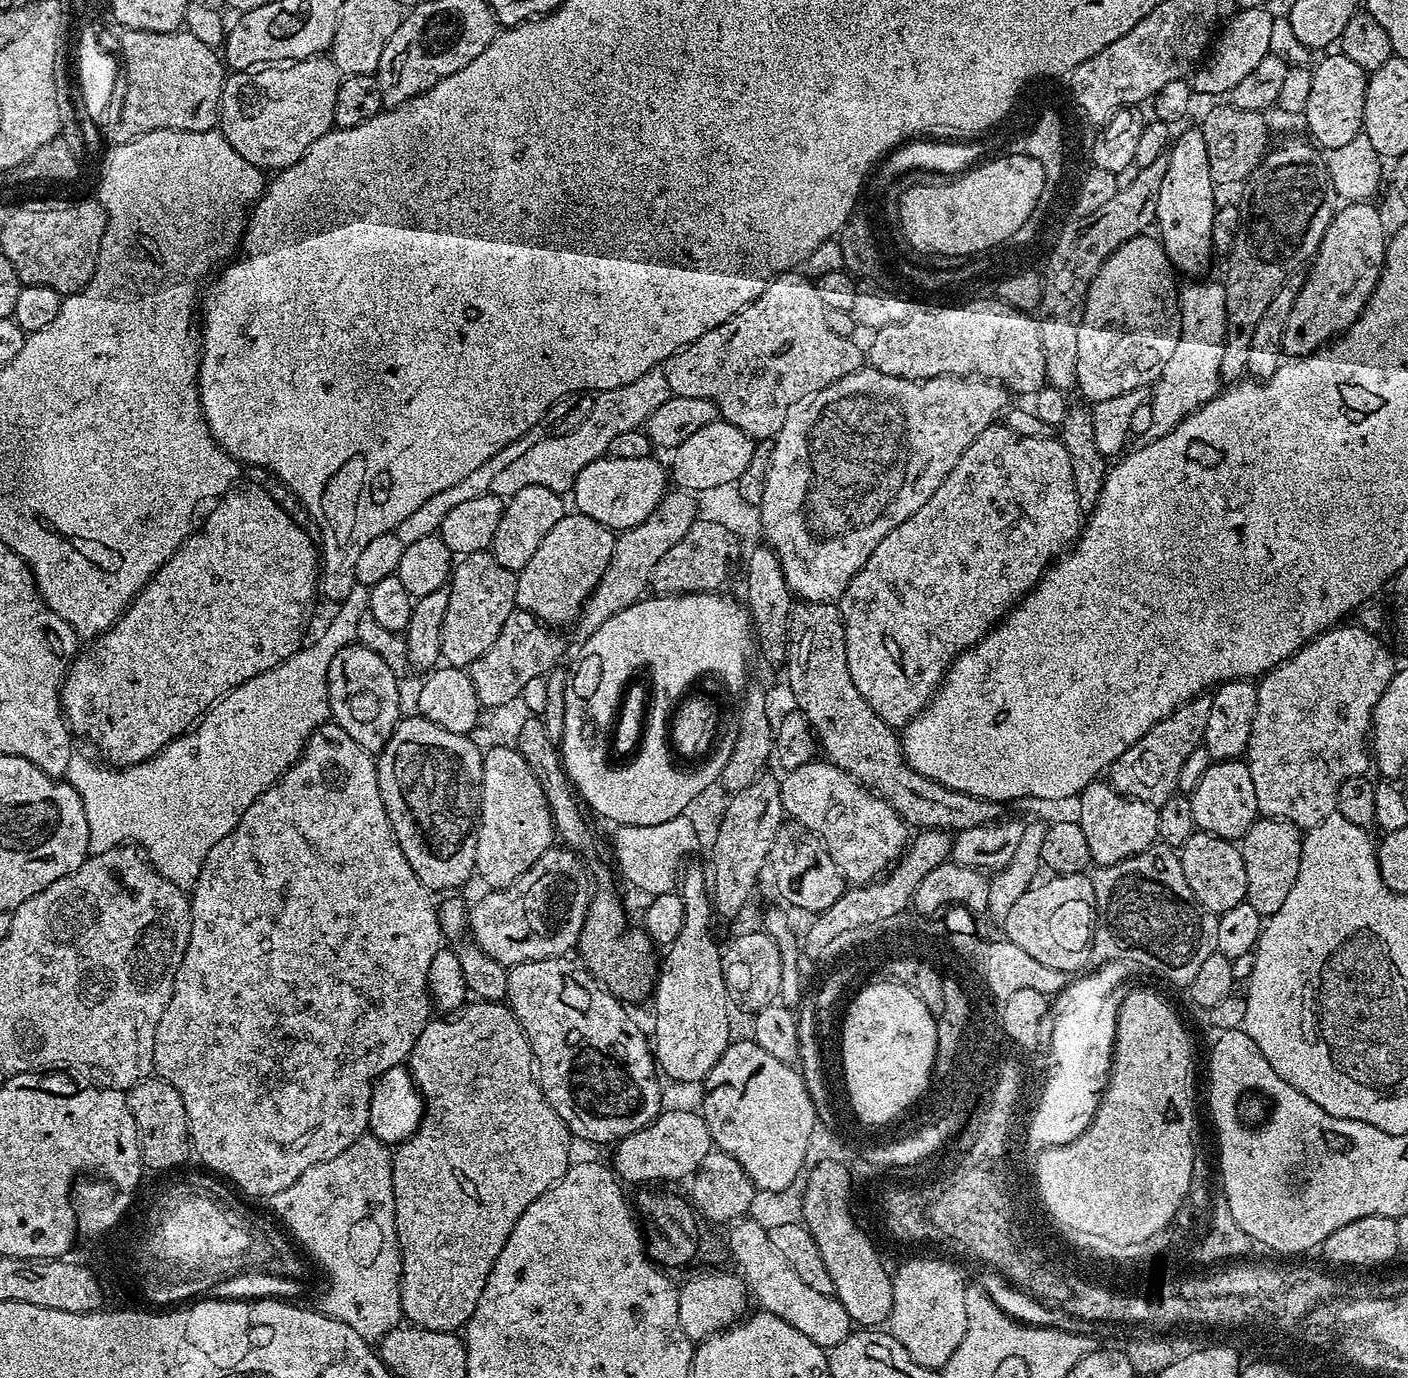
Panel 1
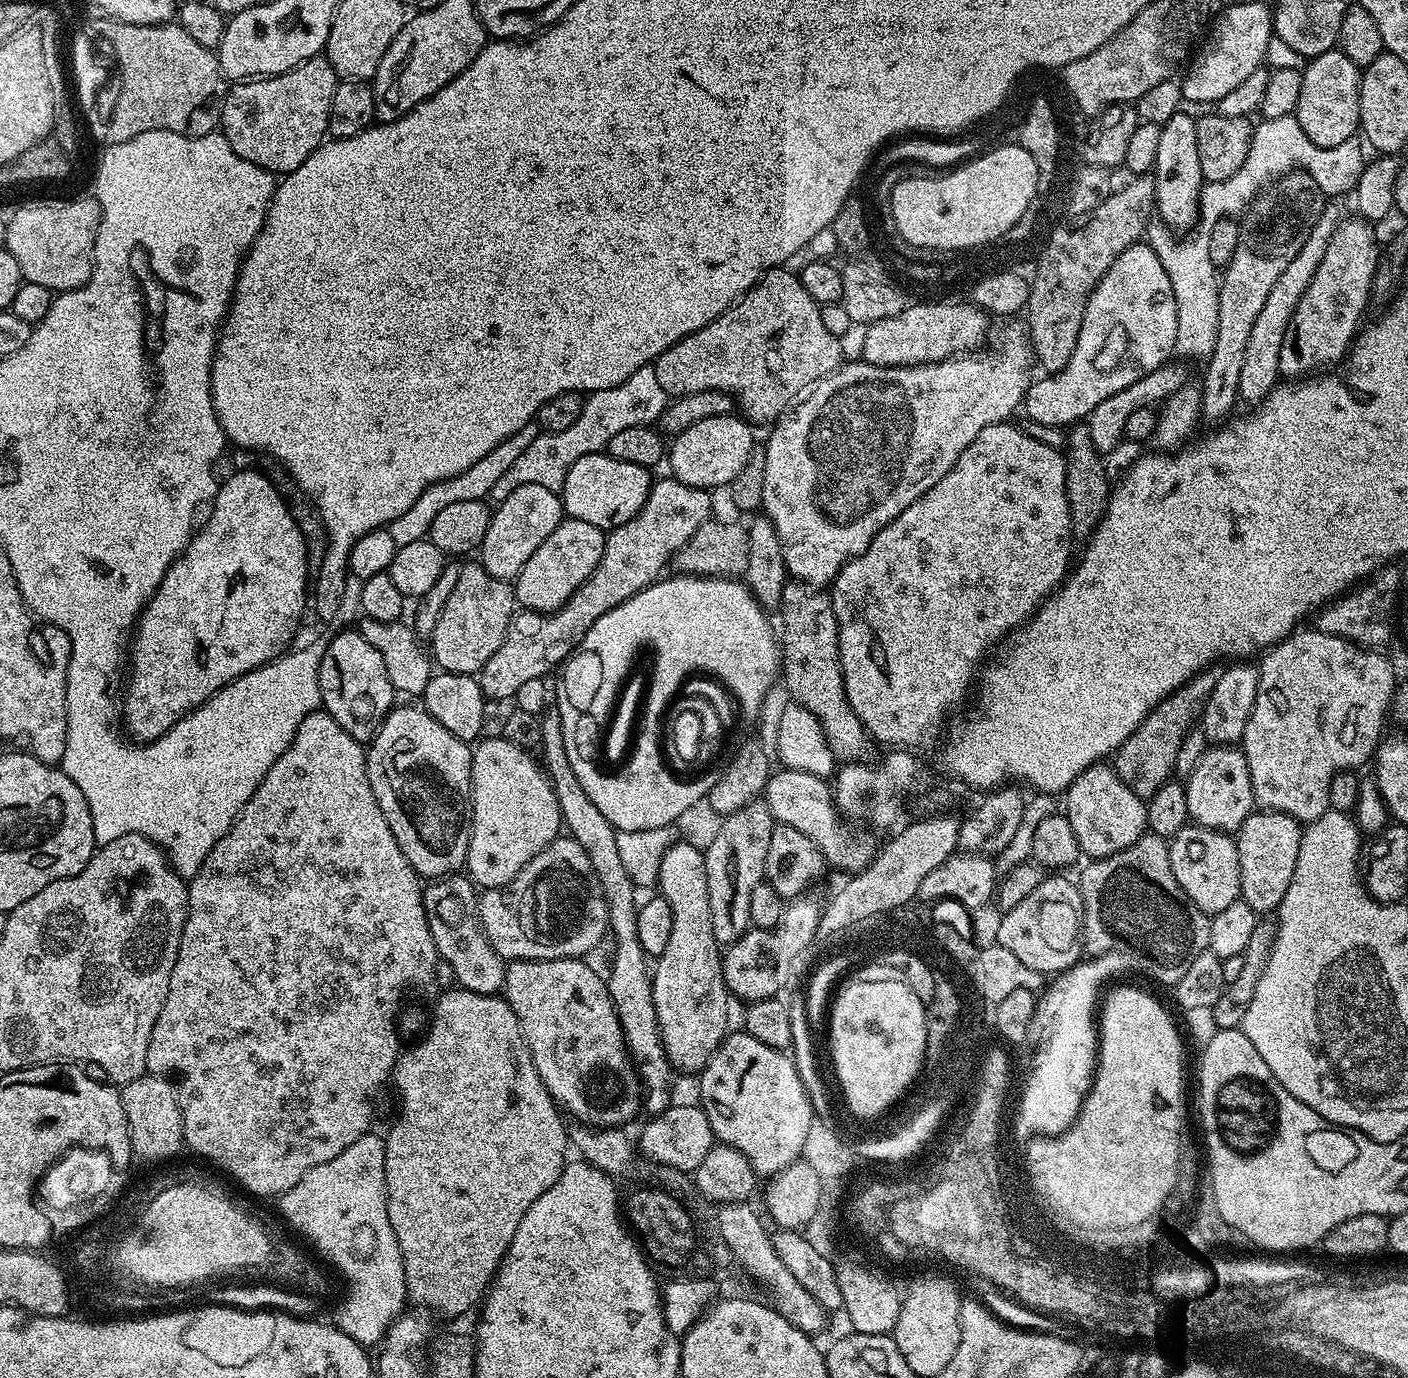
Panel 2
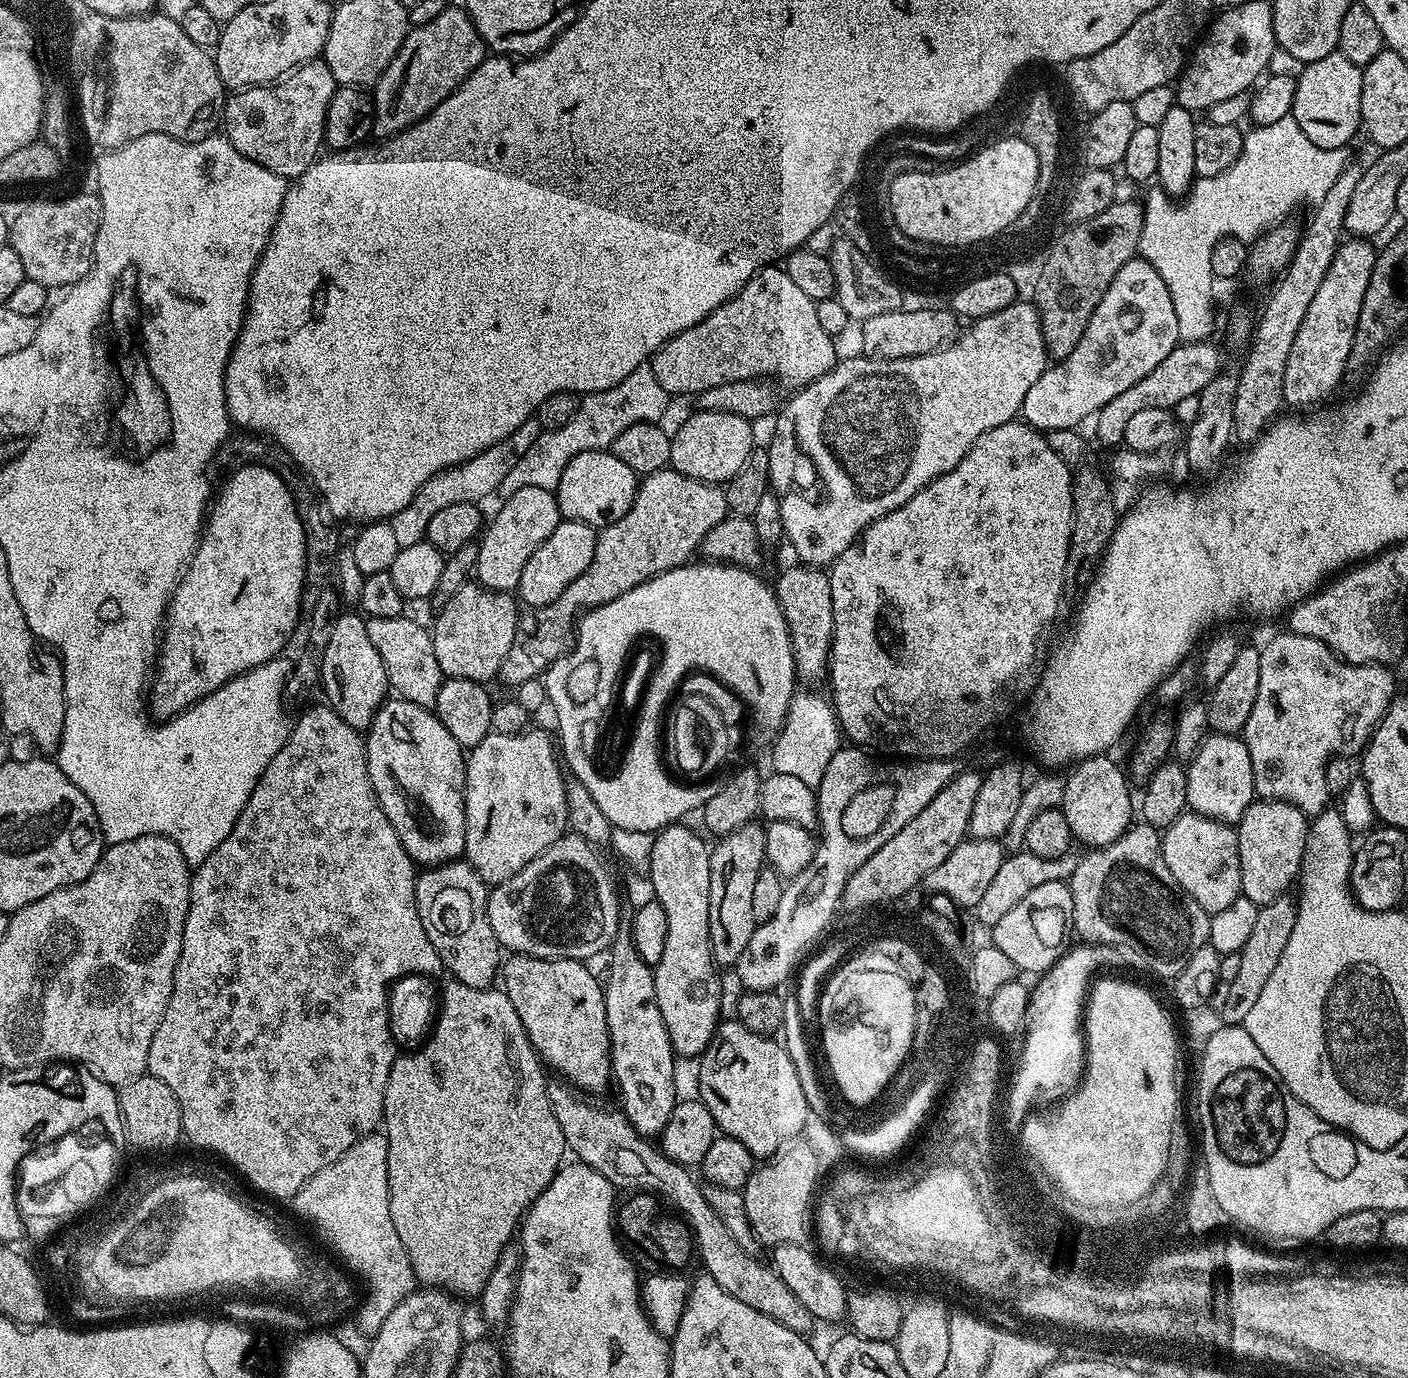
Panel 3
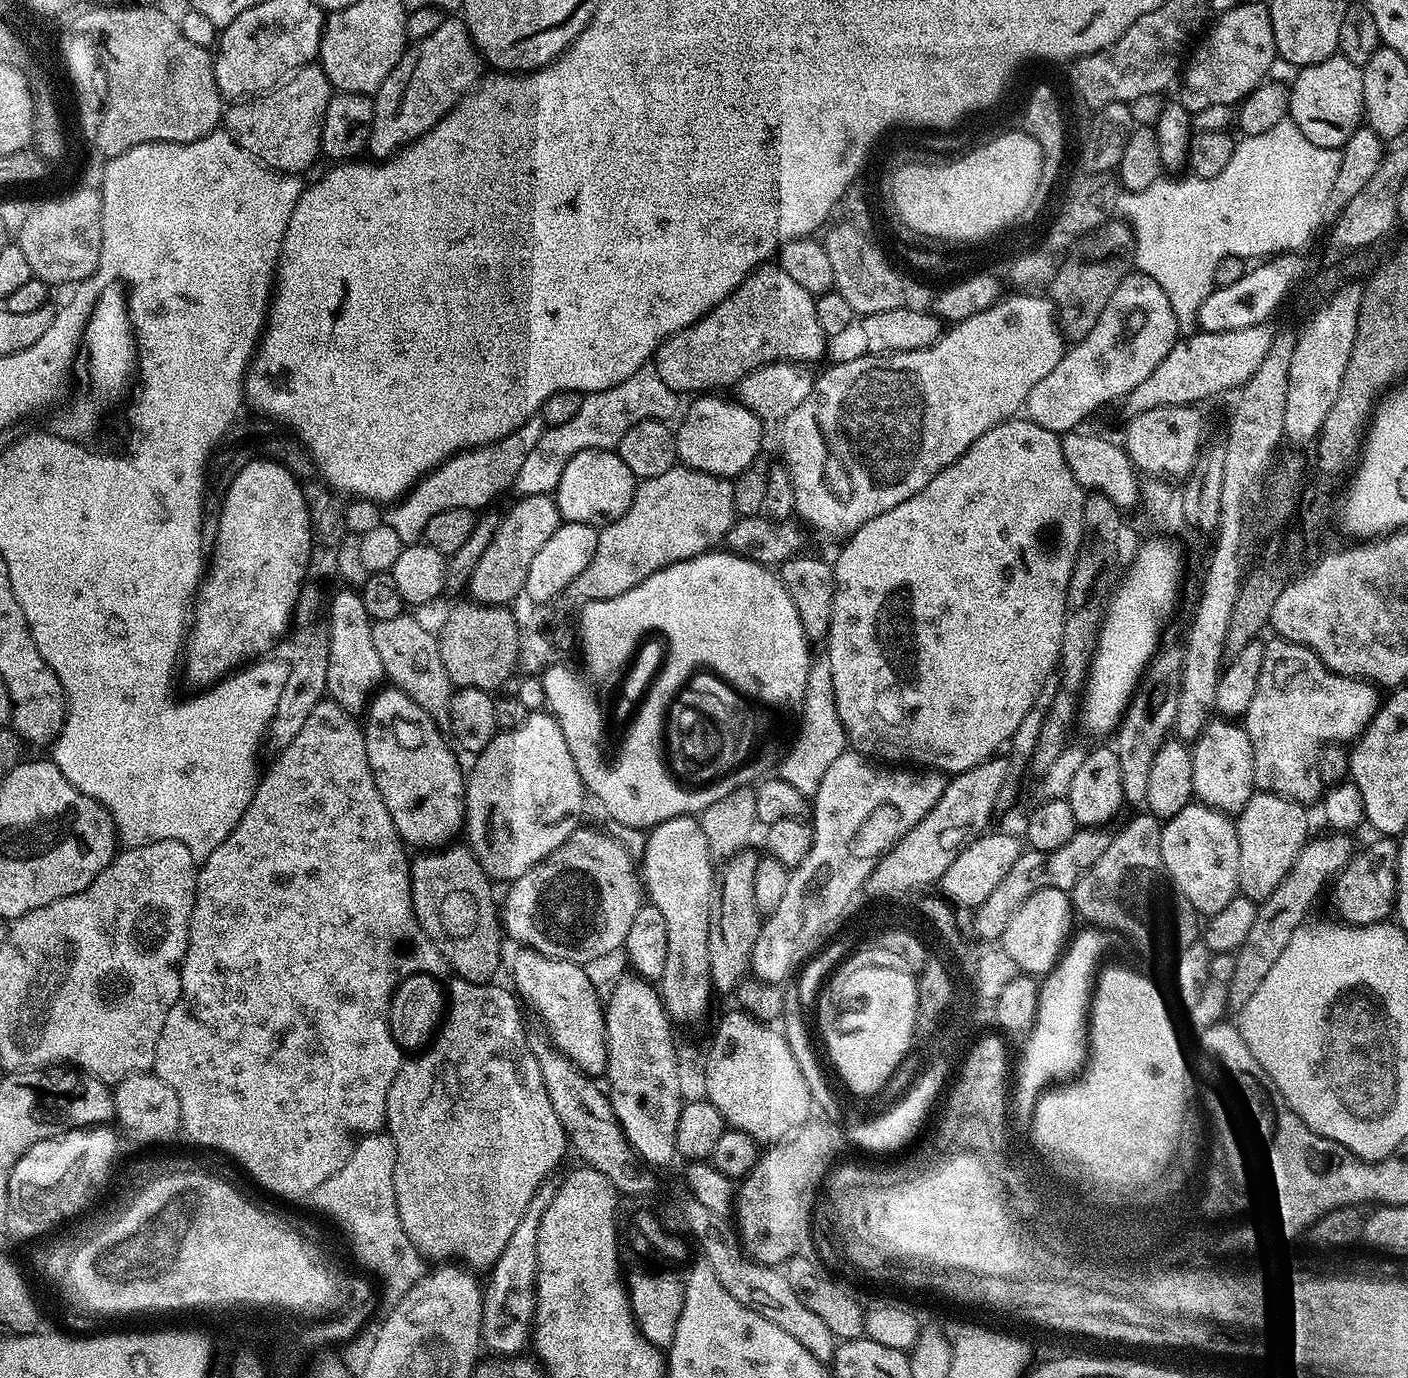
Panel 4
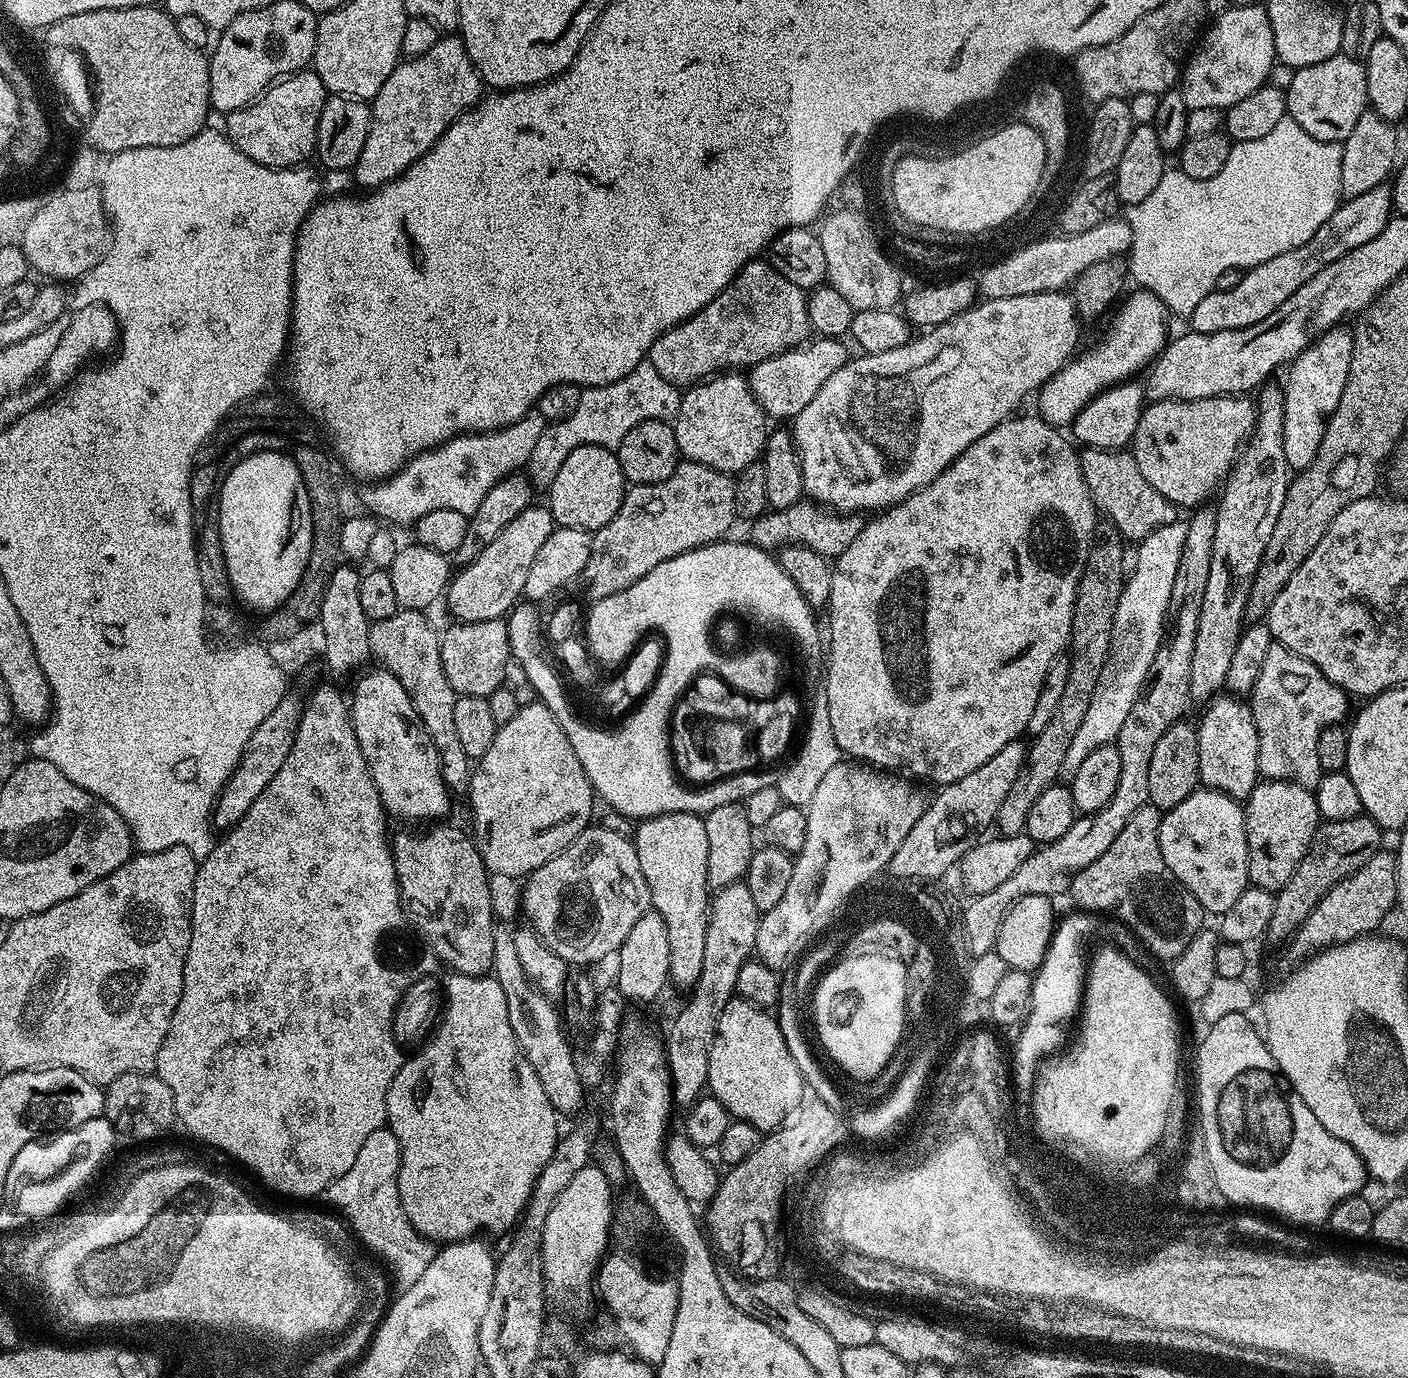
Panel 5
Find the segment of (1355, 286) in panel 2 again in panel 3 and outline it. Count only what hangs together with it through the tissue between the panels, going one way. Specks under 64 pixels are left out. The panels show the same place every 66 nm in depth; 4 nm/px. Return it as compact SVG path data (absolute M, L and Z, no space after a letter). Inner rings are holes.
M1348 238L1341 243L1334 254L1334 262L1330 262L1330 270L1326 270L1326 278L1322 278L1322 286L1314 293L1310 301L1310 310L1306 310L1306 318L1302 318L1302 326L1298 326L1298 334L1294 334L1294 346L1290 346L1290 354L1286 358L1286 374L1284 375L1284 403L1316 404L1324 400L1340 384L1344 376L1344 368L1349 367L1348 359L1352 353L1352 343L1356 337L1358 314L1362 314L1362 298L1366 298L1366 286L1370 286L1370 274L1374 270L1377 249L1371 248L1364 238Z

